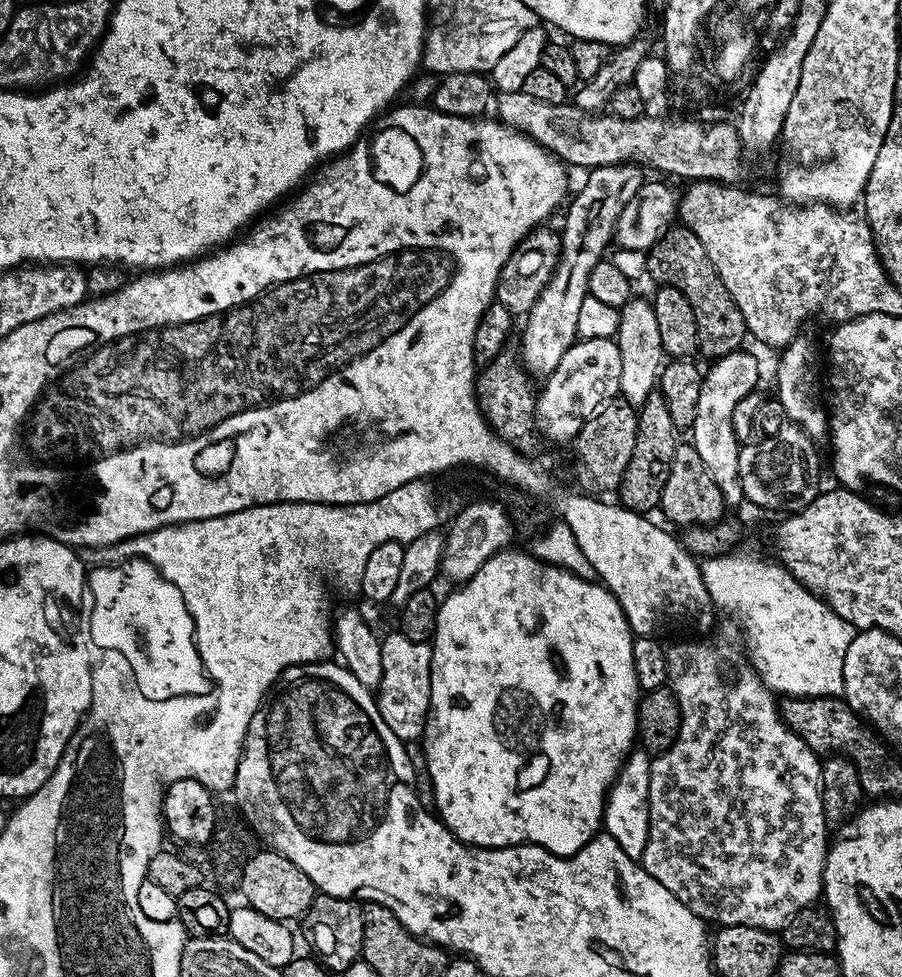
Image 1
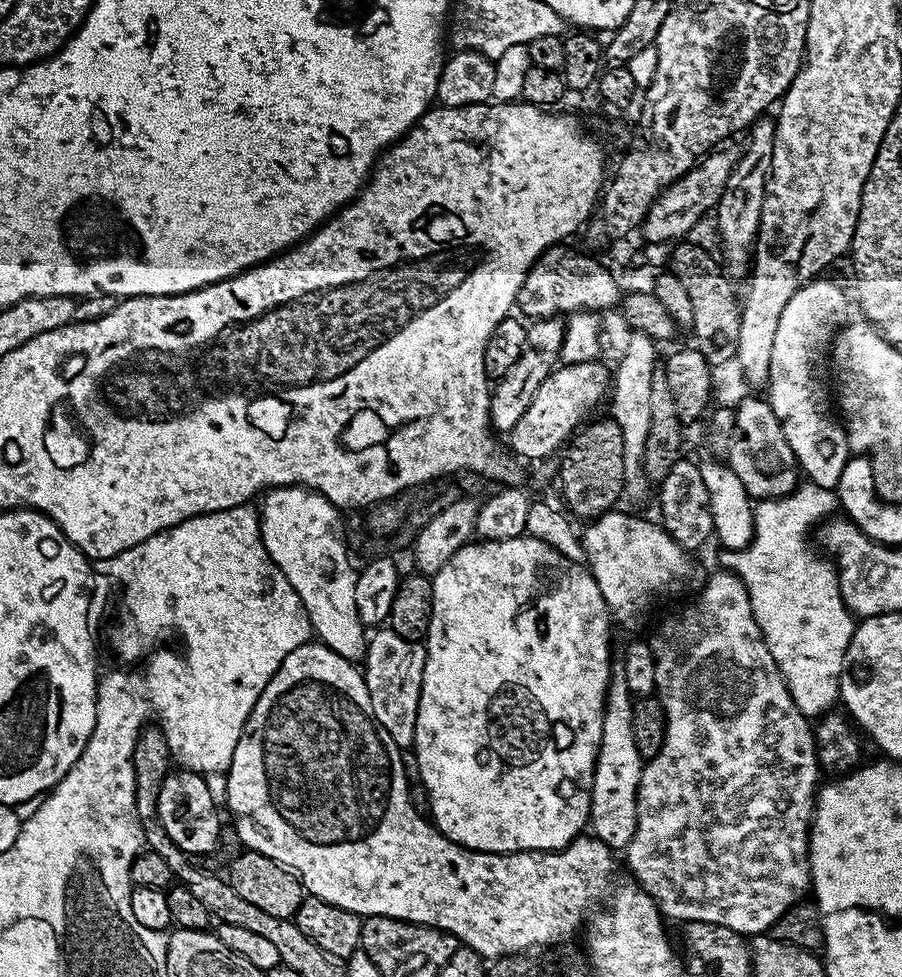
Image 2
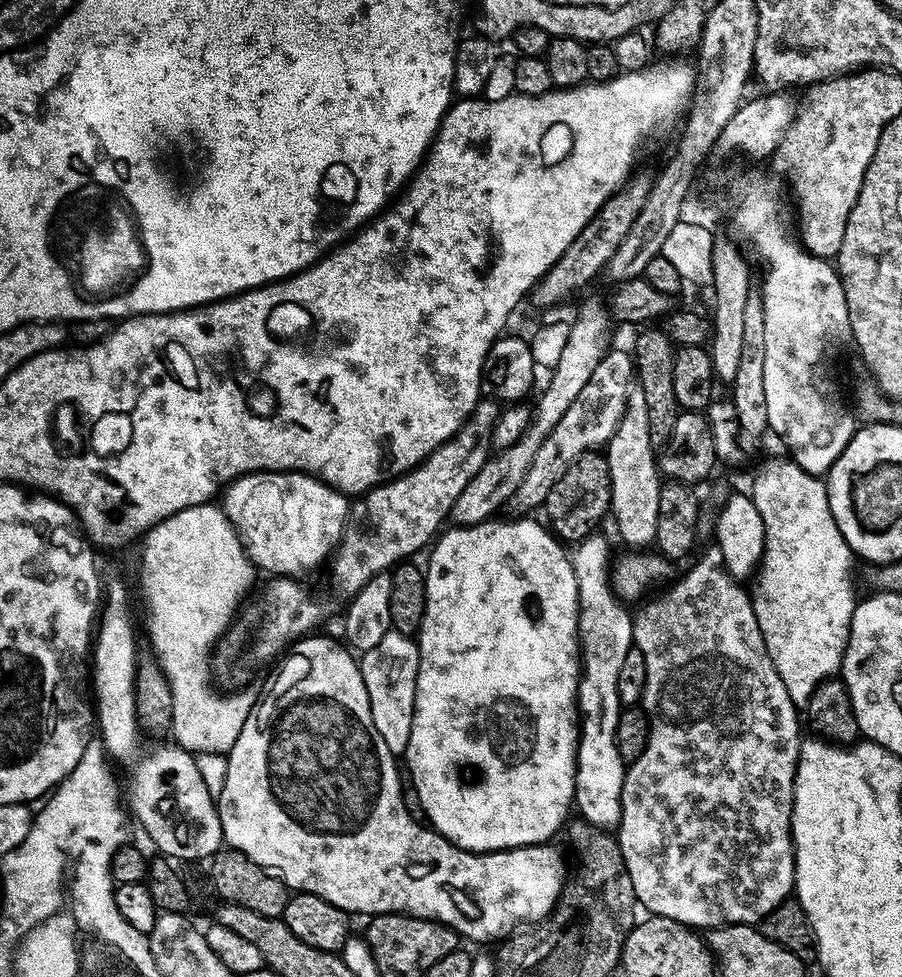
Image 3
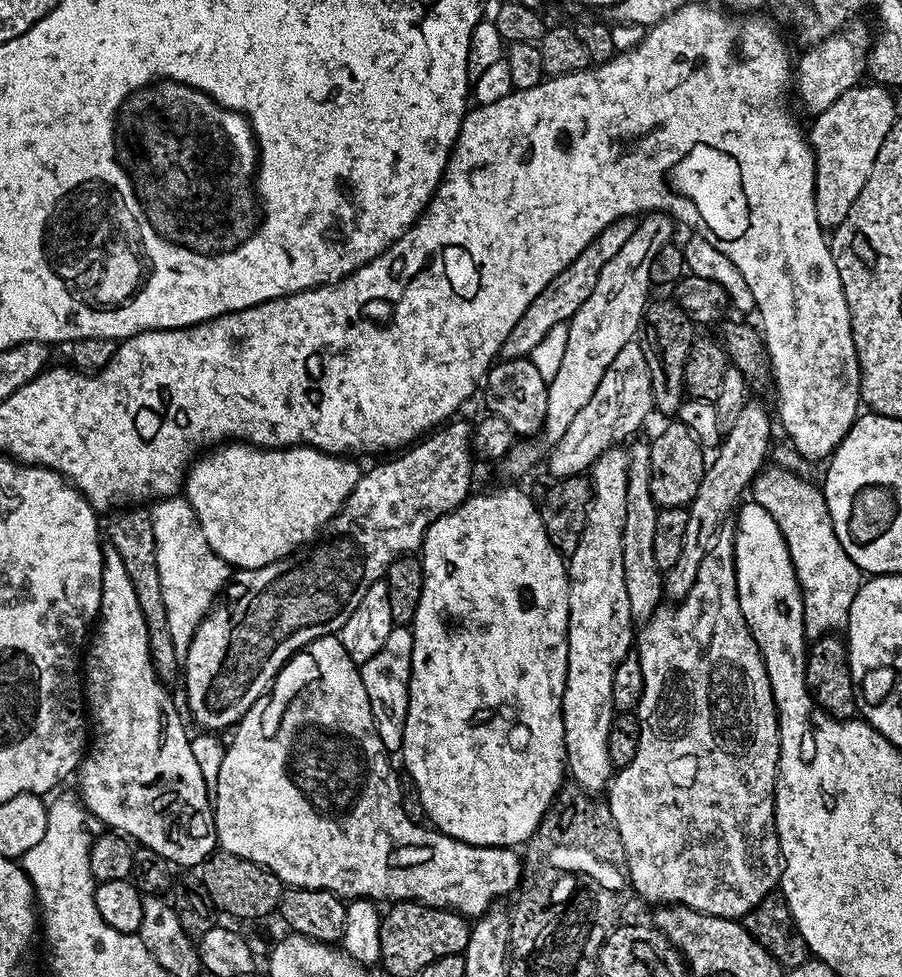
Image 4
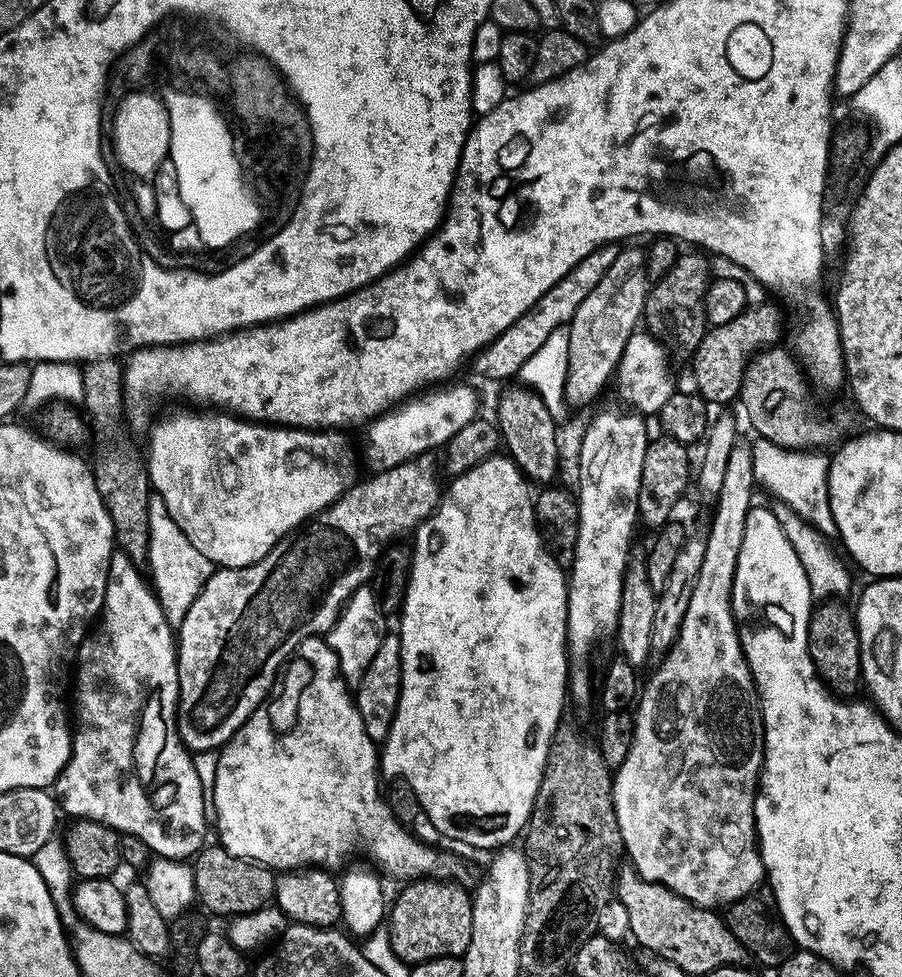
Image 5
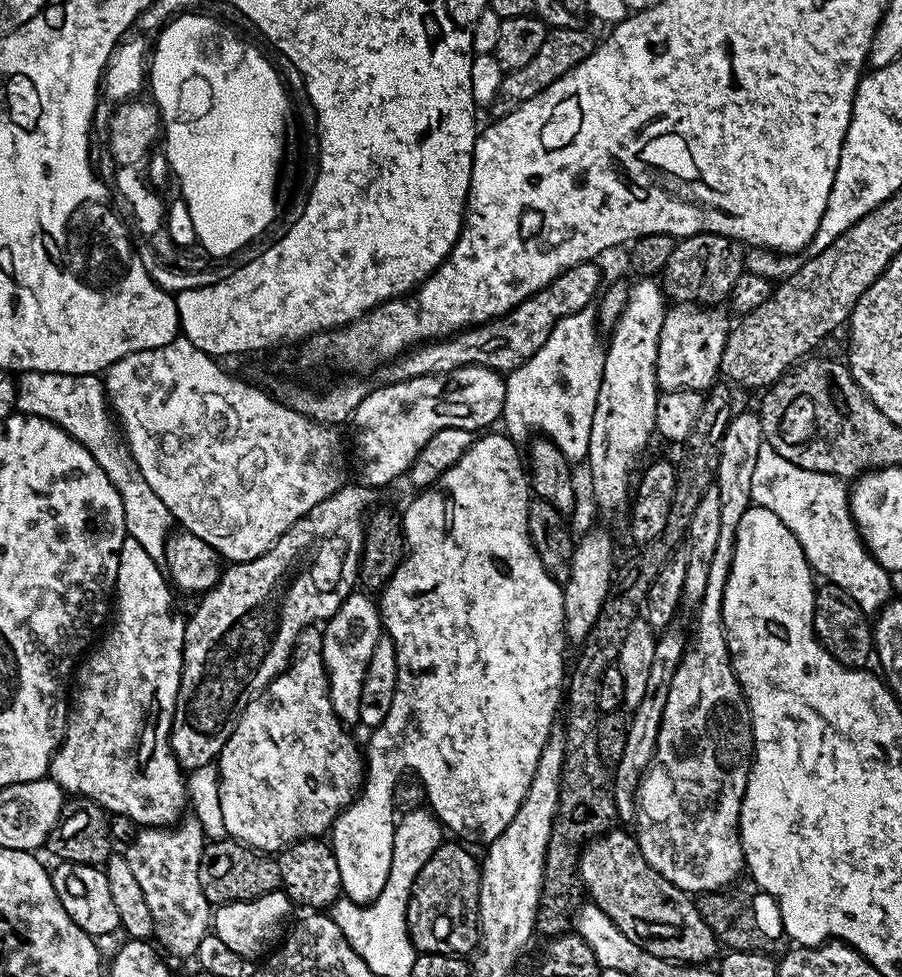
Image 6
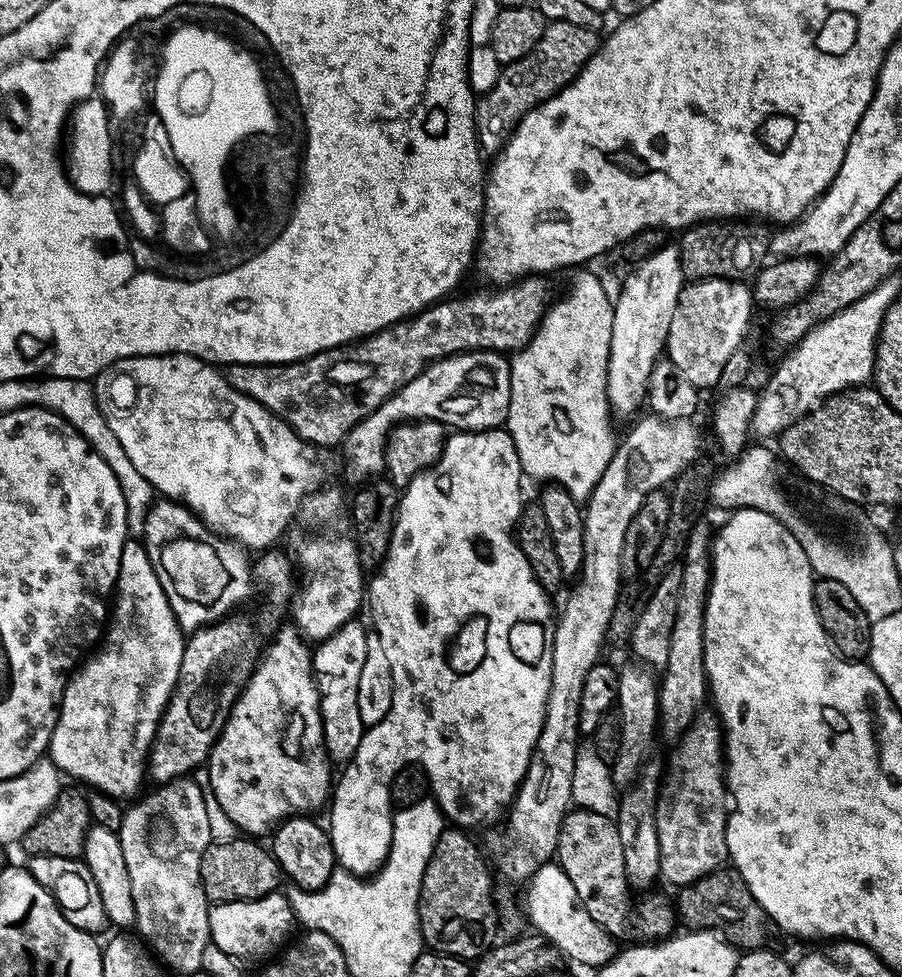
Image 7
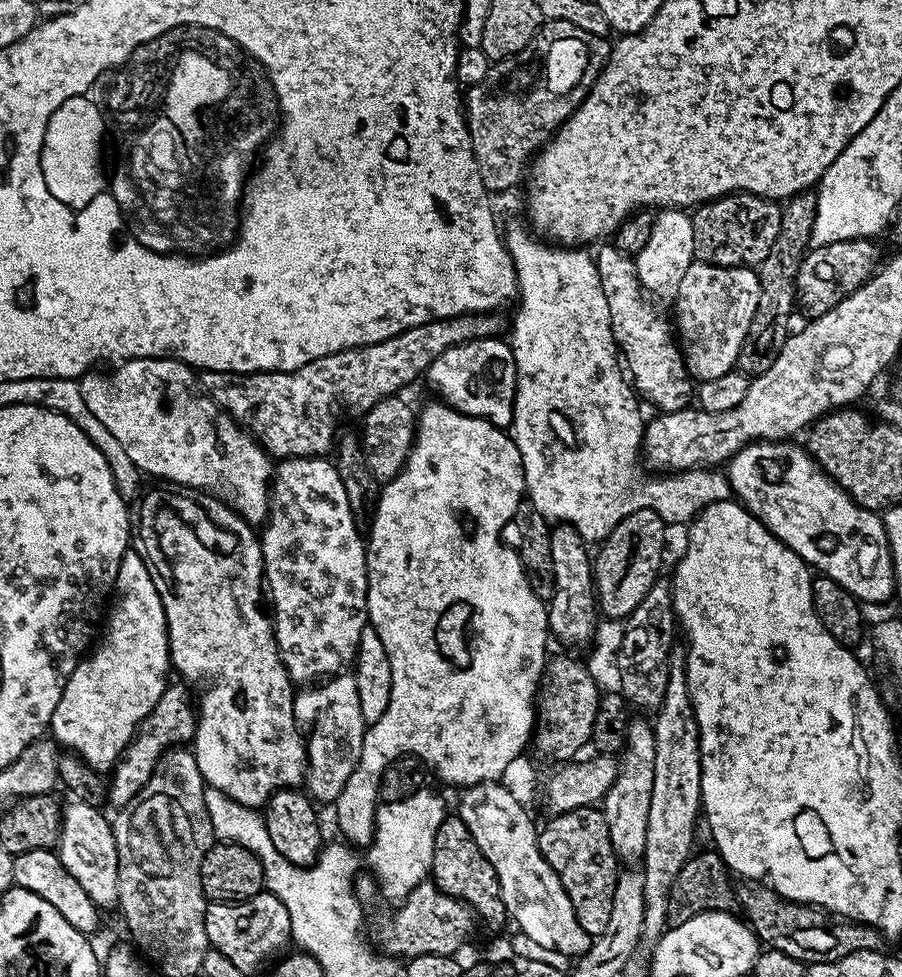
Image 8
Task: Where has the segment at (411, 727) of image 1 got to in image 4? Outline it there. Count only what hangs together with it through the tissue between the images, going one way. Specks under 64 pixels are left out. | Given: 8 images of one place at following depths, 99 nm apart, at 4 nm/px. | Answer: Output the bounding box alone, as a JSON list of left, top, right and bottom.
[359,626,412,754]

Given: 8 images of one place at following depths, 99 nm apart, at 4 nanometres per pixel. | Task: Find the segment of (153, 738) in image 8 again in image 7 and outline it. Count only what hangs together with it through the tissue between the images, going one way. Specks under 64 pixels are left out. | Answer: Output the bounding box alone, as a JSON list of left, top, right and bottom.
[147,614,262,785]

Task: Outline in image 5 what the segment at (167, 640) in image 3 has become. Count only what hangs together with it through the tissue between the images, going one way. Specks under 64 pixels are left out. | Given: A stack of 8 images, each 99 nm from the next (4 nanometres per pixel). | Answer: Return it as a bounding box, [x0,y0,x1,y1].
[146,494,214,626]

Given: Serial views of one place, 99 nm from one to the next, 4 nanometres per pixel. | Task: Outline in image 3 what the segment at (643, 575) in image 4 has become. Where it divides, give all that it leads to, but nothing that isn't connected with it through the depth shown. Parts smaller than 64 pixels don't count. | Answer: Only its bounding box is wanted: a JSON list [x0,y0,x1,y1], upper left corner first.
[606,386,662,550]

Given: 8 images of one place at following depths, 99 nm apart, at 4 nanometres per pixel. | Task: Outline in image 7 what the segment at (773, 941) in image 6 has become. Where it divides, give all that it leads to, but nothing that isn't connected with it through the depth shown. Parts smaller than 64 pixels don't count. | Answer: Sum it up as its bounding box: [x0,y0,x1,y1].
[674,866,770,950]

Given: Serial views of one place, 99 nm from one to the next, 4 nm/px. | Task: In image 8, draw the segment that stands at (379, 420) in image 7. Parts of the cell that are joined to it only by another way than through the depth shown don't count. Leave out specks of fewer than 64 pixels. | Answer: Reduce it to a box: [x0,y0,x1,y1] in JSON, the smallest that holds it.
[426,338,516,429]

